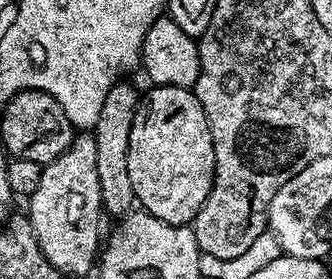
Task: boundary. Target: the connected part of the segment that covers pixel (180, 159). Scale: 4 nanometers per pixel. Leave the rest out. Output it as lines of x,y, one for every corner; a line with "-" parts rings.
154,86
151,91
147,102
138,102
138,115
134,118
130,133
128,176
132,180
132,192
137,205
145,213
164,220
169,226
185,226
193,223
214,182
214,145
208,116
193,89

